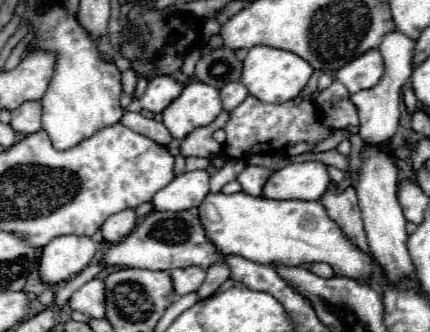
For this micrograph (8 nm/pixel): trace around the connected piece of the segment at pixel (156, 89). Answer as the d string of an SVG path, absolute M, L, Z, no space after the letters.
M158 75L148 83L146 93L140 99L133 99L126 110L148 109L152 113L162 113L182 91L184 91L184 85L174 81L170 75Z

